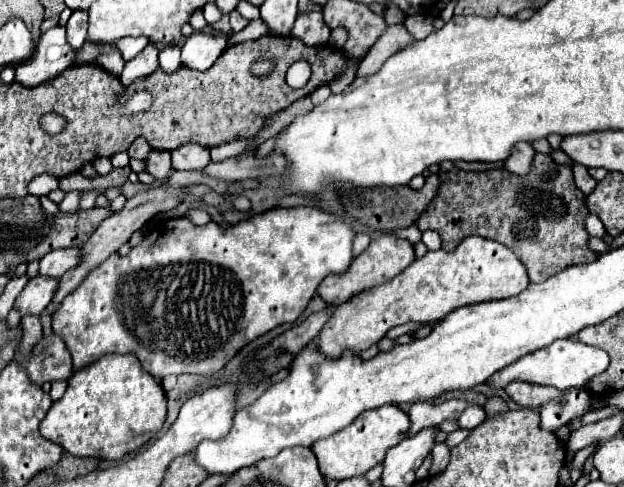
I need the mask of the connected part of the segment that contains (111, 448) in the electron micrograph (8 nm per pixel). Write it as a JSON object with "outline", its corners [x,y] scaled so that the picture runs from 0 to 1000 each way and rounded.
{"outline":[[[167,727],[135,760],[125,760],[109,780],[103,813],[83,830],[77,854],[64,871],[64,891],[80,908],[93,908],[106,928],[122,936],[192,945],[244,903],[266,862],[266,809],[250,776],[224,756],[212,727]]]}

